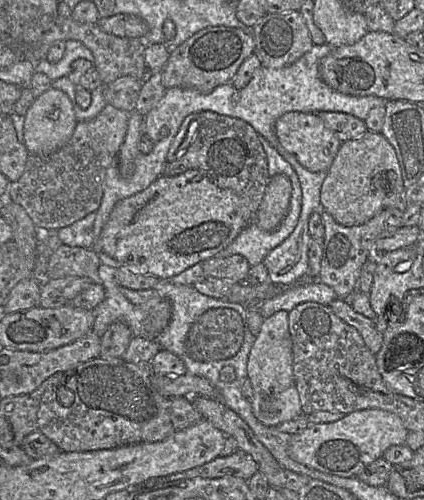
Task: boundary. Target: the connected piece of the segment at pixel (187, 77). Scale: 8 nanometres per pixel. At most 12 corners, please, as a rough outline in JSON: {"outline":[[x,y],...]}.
{"outline":[[204,28],[170,50],[165,89],[210,93],[254,52],[249,31]]}

